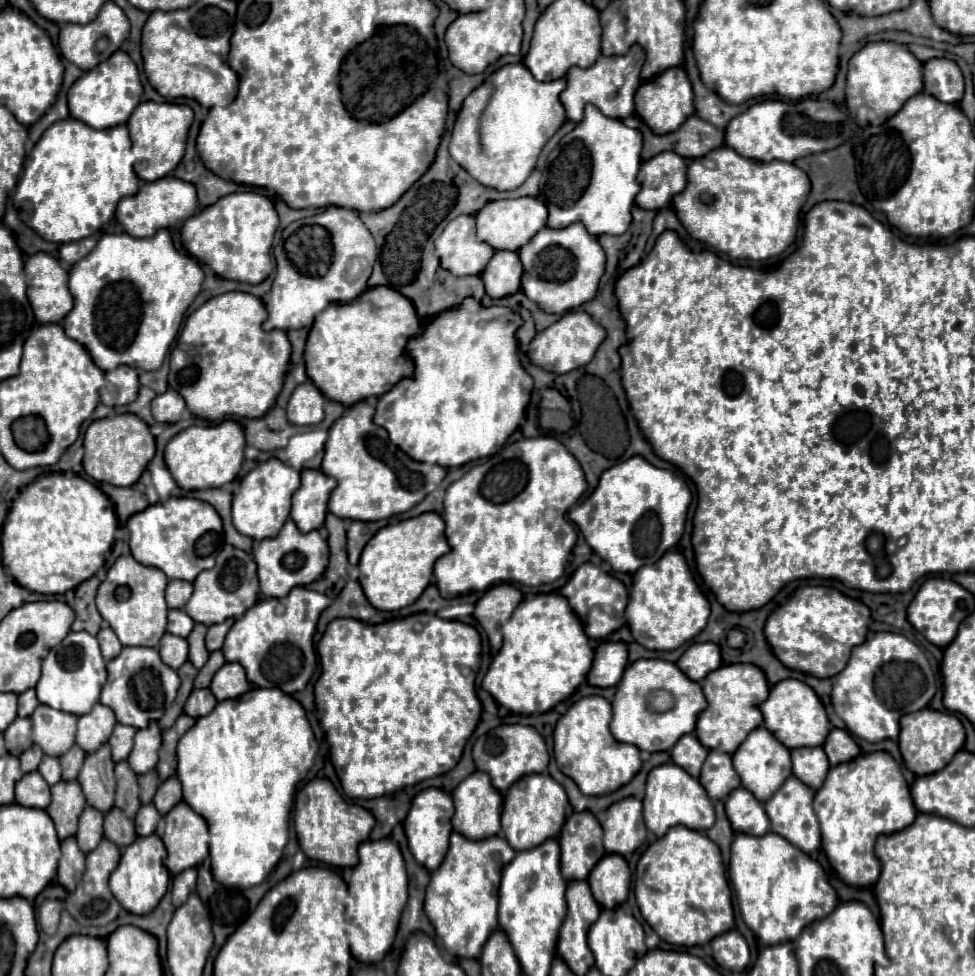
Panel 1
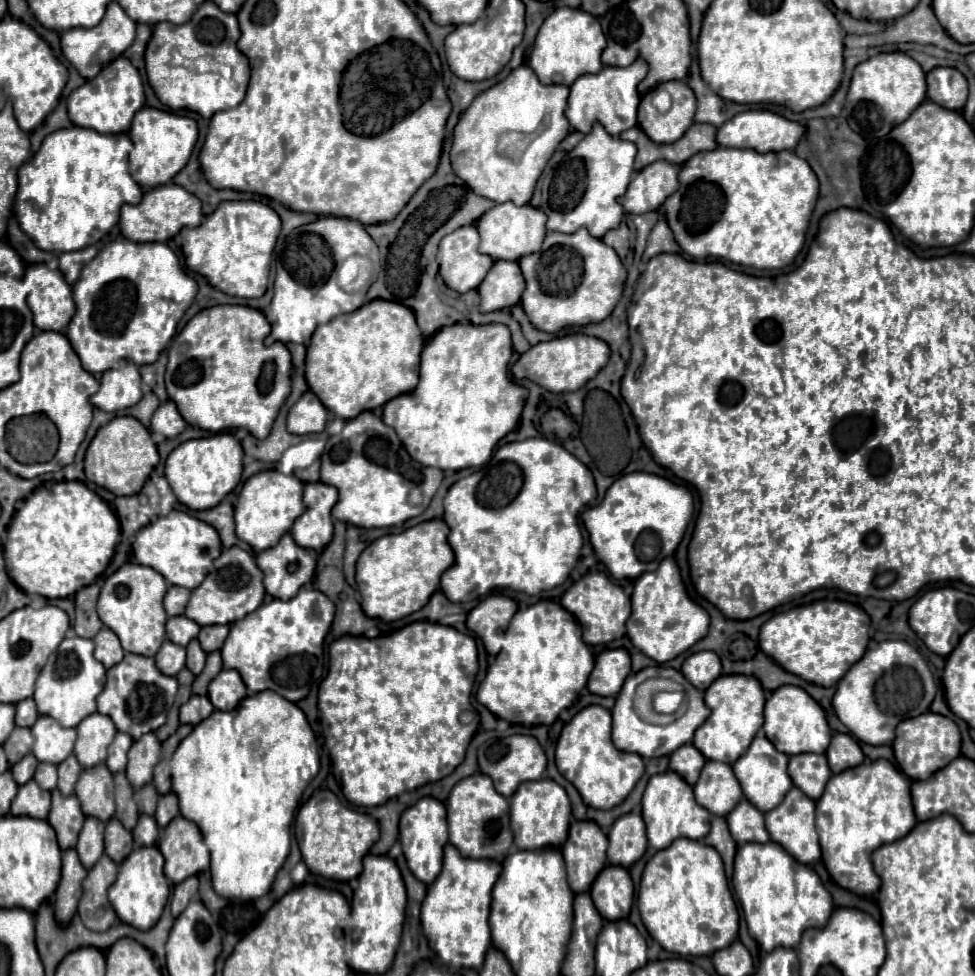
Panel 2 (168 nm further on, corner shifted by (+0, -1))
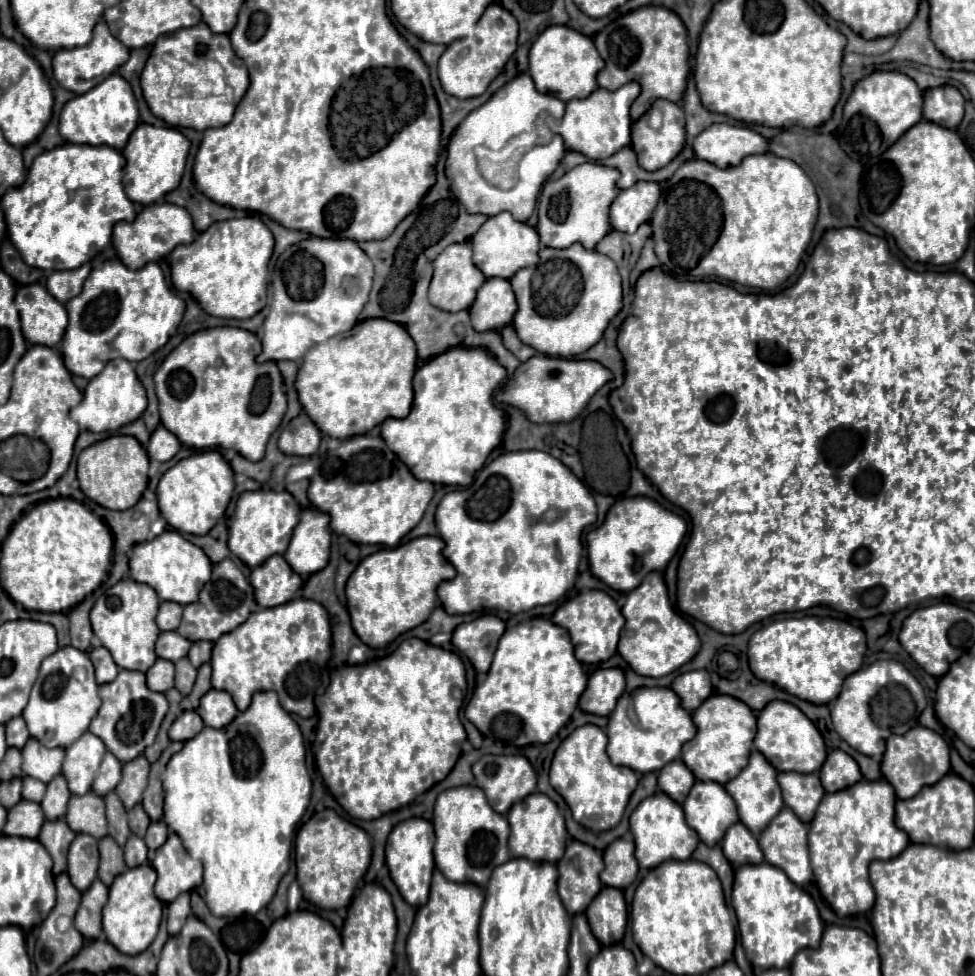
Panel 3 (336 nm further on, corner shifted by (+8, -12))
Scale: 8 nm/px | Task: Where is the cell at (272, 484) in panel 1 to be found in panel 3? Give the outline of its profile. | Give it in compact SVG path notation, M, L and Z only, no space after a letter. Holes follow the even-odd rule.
M254 490L254 492L242 492L236 510L234 510L232 522L230 522L230 536L228 536L228 548L250 568L258 566L258 562L264 562L270 558L270 554L284 554L290 534L300 518L300 506L294 500L294 496L288 490L276 492L276 490Z

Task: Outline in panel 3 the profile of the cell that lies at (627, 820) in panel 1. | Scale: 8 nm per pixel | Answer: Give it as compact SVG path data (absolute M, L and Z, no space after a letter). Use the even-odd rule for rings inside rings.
M624 836L614 840L604 850L604 864L606 864L602 870L604 886L618 886L620 890L624 890L628 884L632 884L638 874L638 860L634 856L632 838Z

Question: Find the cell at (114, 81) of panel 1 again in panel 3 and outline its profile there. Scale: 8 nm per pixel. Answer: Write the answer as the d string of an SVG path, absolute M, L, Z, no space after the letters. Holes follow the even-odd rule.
M112 74L102 84L94 86L94 90L74 96L64 104L60 112L60 134L66 142L86 142L90 146L106 144L114 146L116 150L122 150L134 126L138 126L136 98L132 94L130 84L120 74Z

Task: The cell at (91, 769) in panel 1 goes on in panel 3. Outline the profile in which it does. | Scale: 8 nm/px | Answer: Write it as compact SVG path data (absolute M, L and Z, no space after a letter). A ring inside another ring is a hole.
M86 792L82 796L72 796L68 802L66 822L74 832L86 832L94 838L104 838L108 834L108 822L104 814L104 798L96 792Z

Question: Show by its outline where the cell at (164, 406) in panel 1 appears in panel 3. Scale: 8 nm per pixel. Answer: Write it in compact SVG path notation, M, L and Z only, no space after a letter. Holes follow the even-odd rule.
M162 424L152 432L150 442L146 446L148 456L152 460L160 460L160 462L170 460L178 450L180 450L178 438L174 434L170 434L170 430L166 430Z

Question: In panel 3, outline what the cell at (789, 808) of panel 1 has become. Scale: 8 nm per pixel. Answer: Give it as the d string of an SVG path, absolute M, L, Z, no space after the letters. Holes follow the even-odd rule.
M784 806L778 812L778 816L772 818L766 830L758 836L758 844L762 846L764 860L784 870L784 874L792 882L798 882L798 886L804 886L806 882L810 882L812 868L810 868L810 858L808 858L808 826L788 806Z

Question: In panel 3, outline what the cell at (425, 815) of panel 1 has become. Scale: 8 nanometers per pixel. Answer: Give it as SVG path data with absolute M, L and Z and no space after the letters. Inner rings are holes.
M410 818L394 826L386 842L386 864L390 868L390 876L398 886L404 900L418 908L426 902L430 892L430 878L434 872L434 828L424 818Z

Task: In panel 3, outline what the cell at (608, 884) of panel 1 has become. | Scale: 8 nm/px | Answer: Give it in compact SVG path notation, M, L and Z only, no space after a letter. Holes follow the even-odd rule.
M604 886L586 908L586 918L602 946L610 946L610 942L620 942L628 922L628 910L622 890Z

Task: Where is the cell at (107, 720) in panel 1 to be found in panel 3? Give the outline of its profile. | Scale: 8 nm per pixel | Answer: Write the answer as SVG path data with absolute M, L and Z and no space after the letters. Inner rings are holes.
M92 732L82 734L74 744L66 748L62 774L66 774L72 794L86 794L86 790L92 788L104 752L104 742Z

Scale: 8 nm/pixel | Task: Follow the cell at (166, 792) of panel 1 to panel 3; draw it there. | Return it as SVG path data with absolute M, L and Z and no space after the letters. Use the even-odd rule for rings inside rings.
M158 820L158 822L152 822L148 826L144 842L154 852L158 846L162 846L162 842L166 842L166 836L168 836L168 826L166 826L164 820Z

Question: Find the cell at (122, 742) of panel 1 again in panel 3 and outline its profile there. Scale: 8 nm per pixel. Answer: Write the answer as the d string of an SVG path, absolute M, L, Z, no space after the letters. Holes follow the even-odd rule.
M106 752L104 754L104 760L98 768L98 774L94 778L94 784L92 784L92 790L96 794L108 794L110 790L116 788L116 784L120 782L120 768L122 768L122 762L112 754L112 752Z

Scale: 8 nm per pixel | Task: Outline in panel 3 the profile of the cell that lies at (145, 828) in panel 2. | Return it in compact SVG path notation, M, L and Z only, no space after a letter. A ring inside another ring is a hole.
M132 834L132 836L128 838L126 846L124 846L124 858L126 858L128 868L130 868L130 866L146 864L146 860L148 860L148 848L146 848L146 842L144 842L140 836Z

